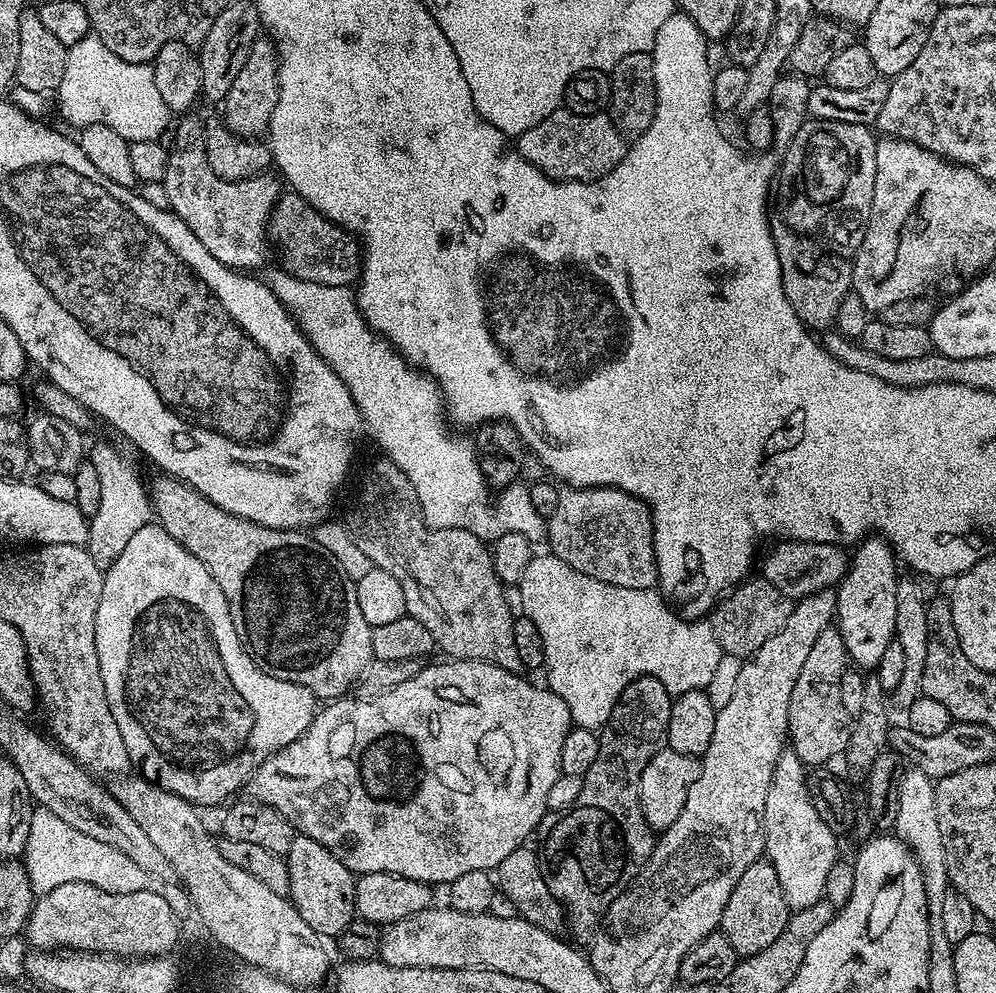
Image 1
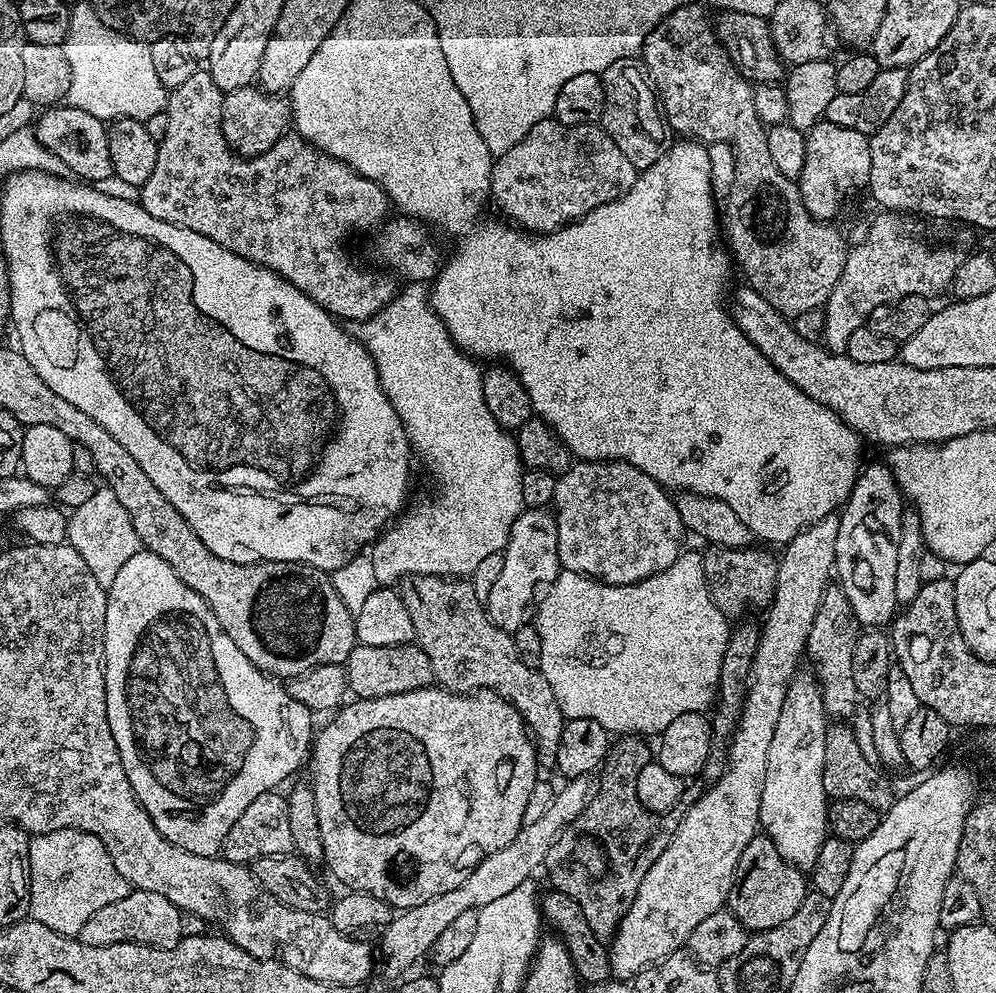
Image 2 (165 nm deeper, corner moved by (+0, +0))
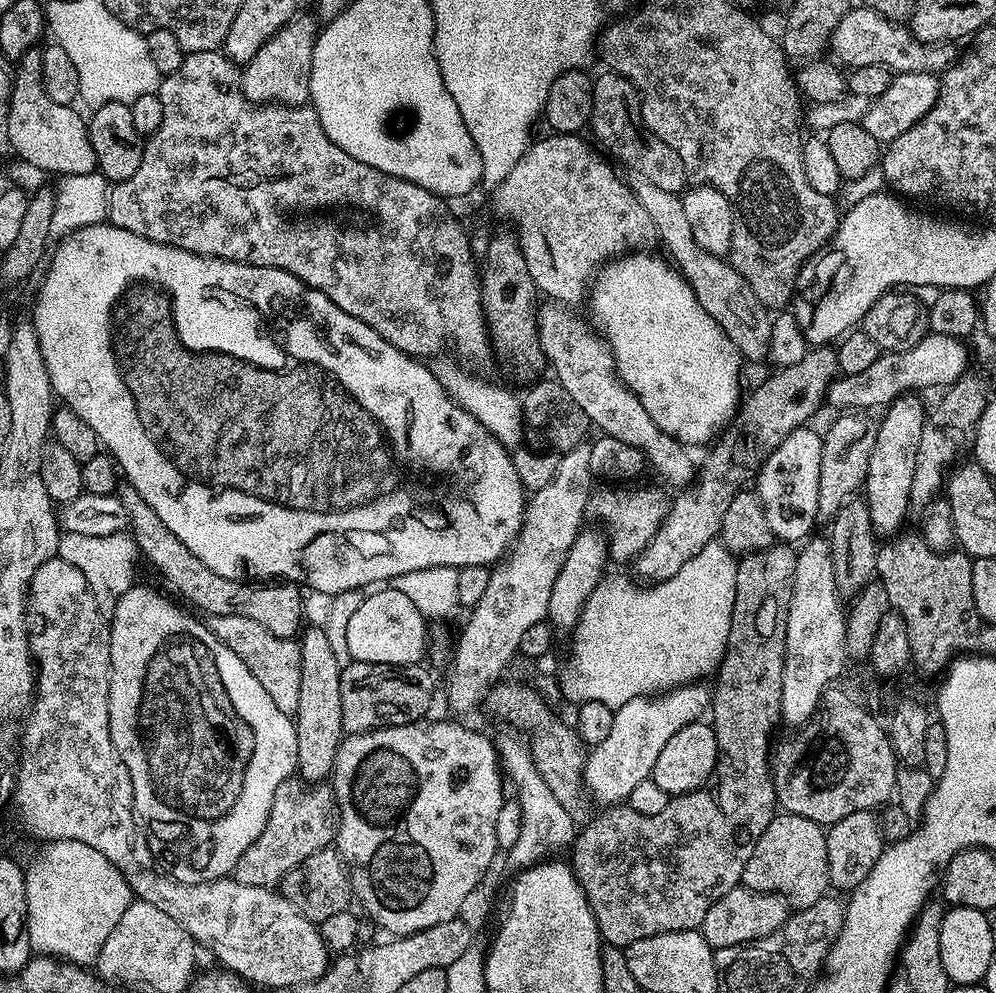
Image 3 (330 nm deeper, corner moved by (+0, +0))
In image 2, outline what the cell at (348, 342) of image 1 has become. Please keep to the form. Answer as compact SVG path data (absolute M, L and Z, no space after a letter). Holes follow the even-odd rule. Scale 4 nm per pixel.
M405 283L397 291L395 298L383 310L378 314L374 314L368 320L359 321L358 328L360 328L360 333L358 332L360 345L368 351L370 358L374 358L374 366L378 370L378 378L380 379L382 390L386 394L386 398L390 398L390 406L394 406L398 418L402 418L402 426L408 435L408 442L412 446L415 459L419 463L420 460L424 463L425 470L432 475L432 480L436 483L436 496L422 501L421 504L414 505L415 503L413 503L411 507L401 512L394 526L381 532L375 543L371 545L370 555L374 562L376 583L380 586L396 586L399 585L400 579L403 581L405 578L413 576L471 577L473 570L482 558L489 557L490 554L503 553L504 548L508 544L510 530L514 526L514 522L526 508L522 498L522 478L525 469L520 463L520 451L516 445L516 437L509 429L503 428L496 421L494 414L490 414L490 406L486 406L486 398L482 394L482 372L481 369L476 369L478 367L477 361L469 356L468 353L463 352L452 341L452 335L446 330L442 318L432 308L429 289L423 283Z

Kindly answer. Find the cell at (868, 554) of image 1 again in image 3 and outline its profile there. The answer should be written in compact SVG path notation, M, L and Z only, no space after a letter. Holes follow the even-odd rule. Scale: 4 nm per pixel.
M905 394L887 405L884 417L879 417L874 438L874 451L870 454L870 466L866 470L862 499L870 510L872 531L877 537L891 538L901 531L904 519L910 516L910 478L914 478L914 461L918 458L918 445L922 439L922 426L926 415L926 404L919 400L919 395Z

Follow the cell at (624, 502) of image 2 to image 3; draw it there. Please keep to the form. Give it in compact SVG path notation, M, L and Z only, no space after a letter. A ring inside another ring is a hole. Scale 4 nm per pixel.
M636 486L597 487L588 497L587 515L592 516L608 538L608 554L613 561L635 561L636 556L646 550L650 538L658 534L670 507L669 497L664 497L656 488L632 488Z

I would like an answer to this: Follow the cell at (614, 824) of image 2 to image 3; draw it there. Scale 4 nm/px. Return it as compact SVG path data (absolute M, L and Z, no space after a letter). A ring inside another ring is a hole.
M773 542L769 548L763 548L757 552L749 552L739 557L736 566L736 585L734 586L734 614L728 642L724 650L724 657L714 674L716 688L710 692L710 720L711 726L718 742L718 758L712 771L712 776L698 790L687 792L681 796L671 797L666 806L658 814L638 814L638 810L627 806L608 806L601 814L593 815L589 824L583 825L577 831L575 840L570 845L570 863L572 872L578 878L582 890L586 894L586 902L594 914L594 922L600 931L601 941L605 945L614 948L629 948L638 938L650 938L654 934L666 934L667 932L690 932L699 929L702 918L706 918L706 910L722 898L722 894L730 894L743 881L746 862L754 854L754 846L758 846L758 838L766 834L766 826L778 814L775 794L775 786L772 784L772 773L769 771L770 744L768 735L772 727L781 723L780 707L782 706L782 670L784 669L784 655L786 654L786 618L790 610L791 588L794 586L795 564L797 549L788 542Z

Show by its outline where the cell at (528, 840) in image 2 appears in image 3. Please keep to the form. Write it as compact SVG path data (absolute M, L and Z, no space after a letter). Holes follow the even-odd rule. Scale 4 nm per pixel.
M707 683L683 684L681 688L669 688L663 694L639 696L615 709L614 726L610 729L610 735L604 741L591 745L584 762L584 787L597 805L616 806L627 801L630 790L634 790L638 782L651 777L654 762L659 752L666 747L666 742L670 742L670 738L674 738L682 726L697 723L703 717L700 715L709 711L710 688L704 684Z

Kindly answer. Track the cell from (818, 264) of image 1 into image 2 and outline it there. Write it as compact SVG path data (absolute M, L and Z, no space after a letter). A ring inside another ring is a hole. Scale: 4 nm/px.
M696 2L674 10L650 30L642 49L643 56L642 67L656 93L667 127L671 131L673 128L677 137L691 138L705 146L726 142L734 150L734 186L730 186L730 194L726 197L728 205L722 208L722 236L738 272L748 279L745 280L747 287L762 294L762 298L785 318L823 308L846 266L849 241L844 241L835 223L817 220L802 202L797 181L786 178L786 174L774 166L770 150L766 150L768 128L758 118L758 110L754 110L753 85L720 45L710 16L708 20Z

